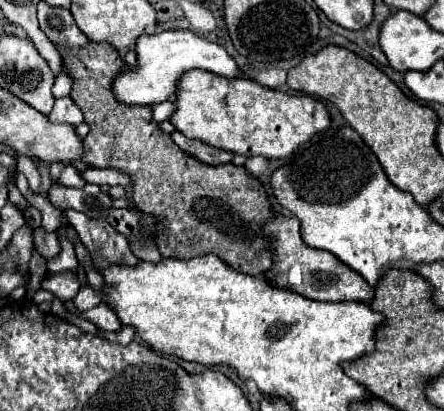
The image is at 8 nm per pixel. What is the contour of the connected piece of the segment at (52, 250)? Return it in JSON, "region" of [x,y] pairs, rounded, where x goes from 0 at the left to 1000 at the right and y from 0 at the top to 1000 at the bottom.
{"region":[[[88,552],[74,560],[77,572],[79,582],[92,582],[83,591],[83,608],[101,630],[119,630],[119,625],[128,625],[137,616],[126,567],[104,567]]]}

